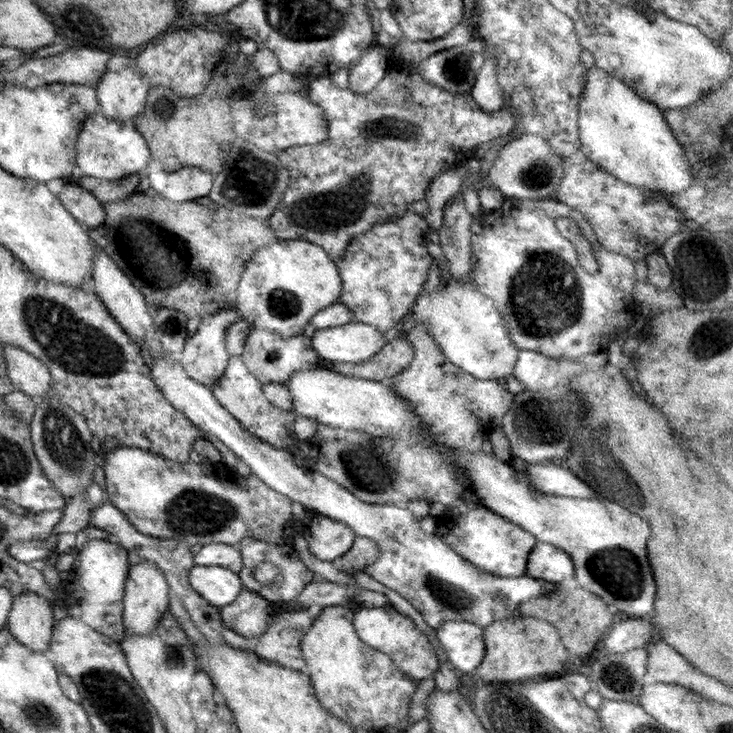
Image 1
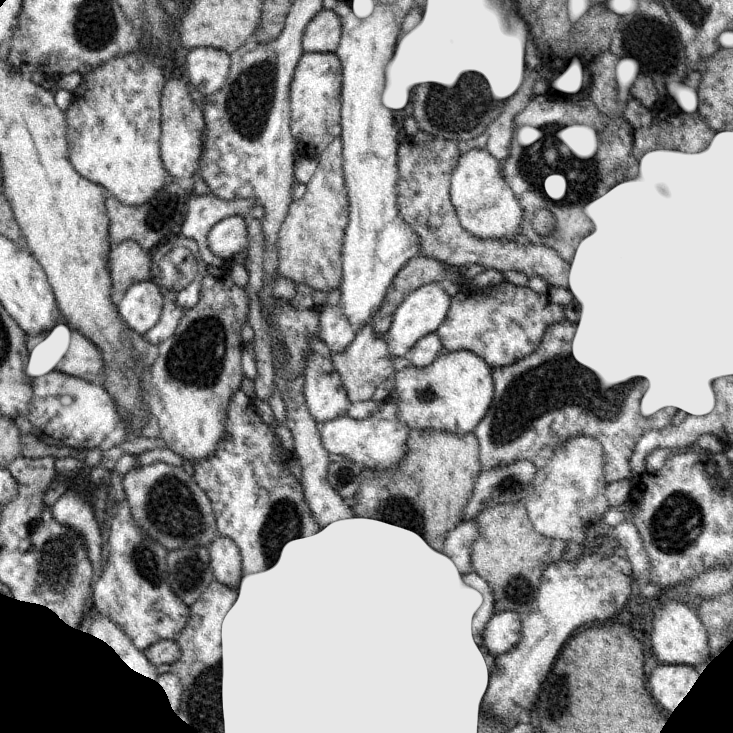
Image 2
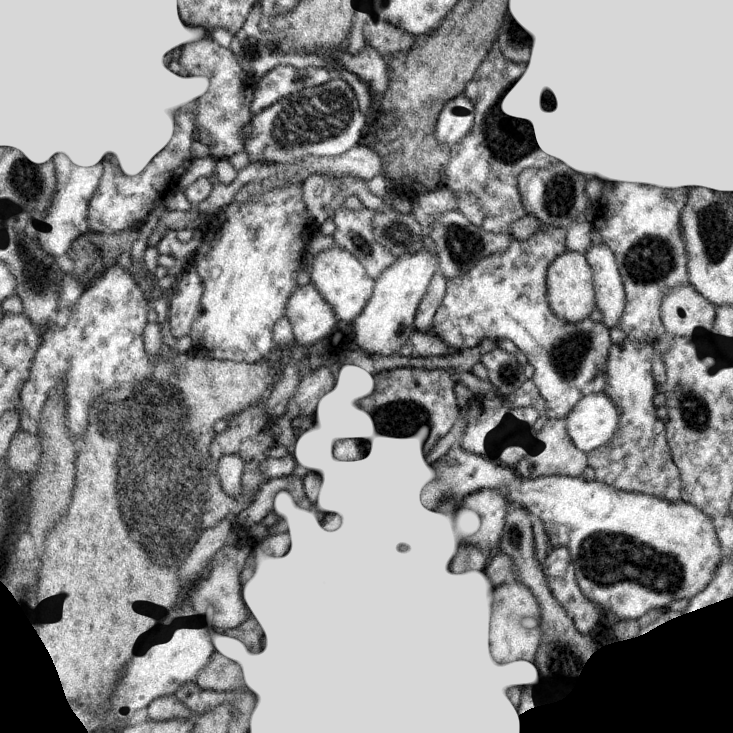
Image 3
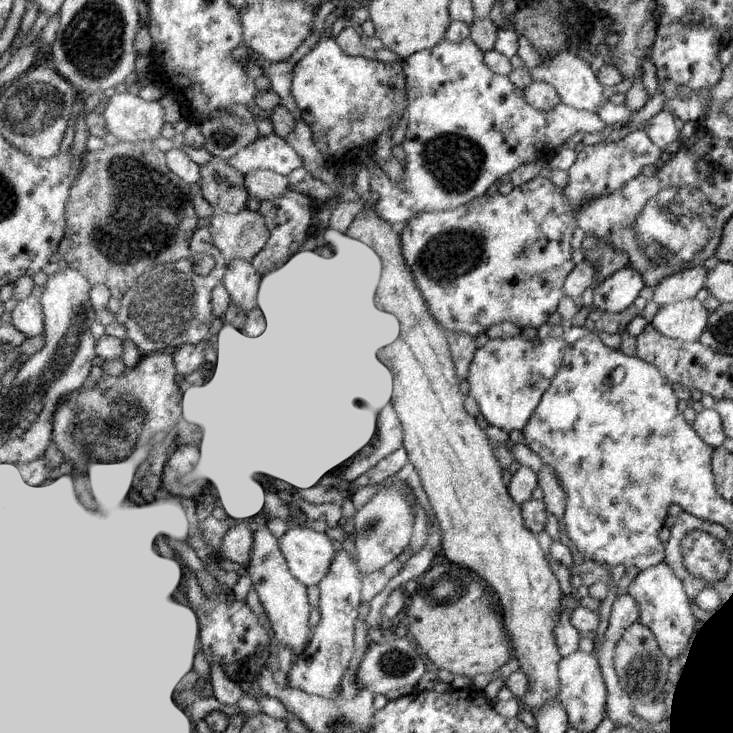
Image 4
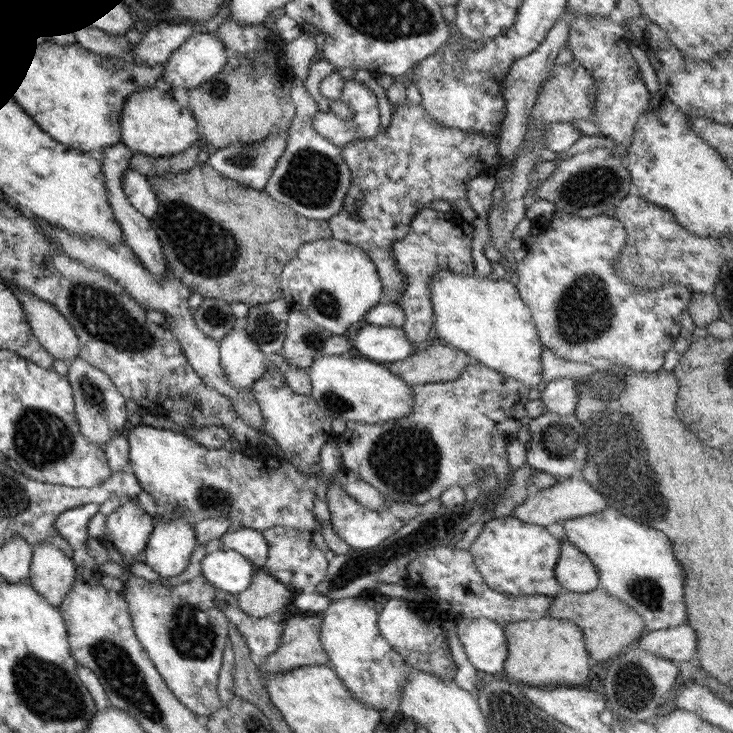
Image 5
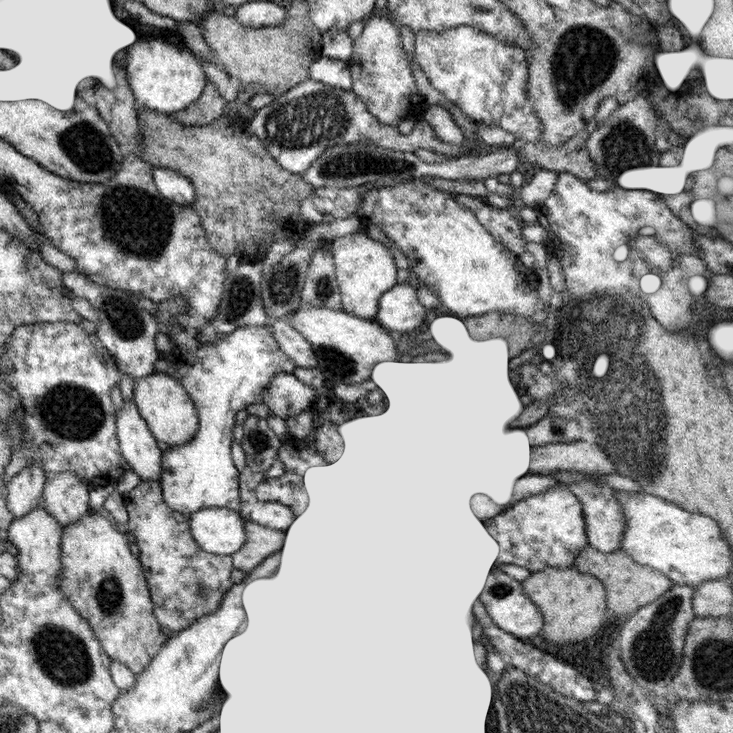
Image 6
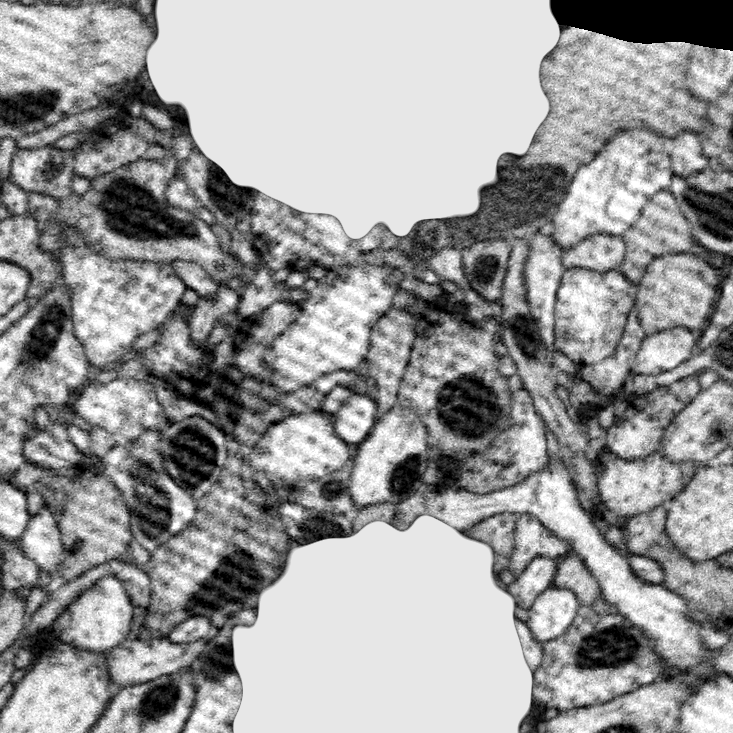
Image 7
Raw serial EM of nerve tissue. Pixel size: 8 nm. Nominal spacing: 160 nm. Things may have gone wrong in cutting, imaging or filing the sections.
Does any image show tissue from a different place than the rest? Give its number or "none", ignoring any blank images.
4

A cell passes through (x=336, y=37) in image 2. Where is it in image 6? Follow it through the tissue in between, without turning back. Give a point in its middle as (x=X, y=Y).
(x=605, y=523)

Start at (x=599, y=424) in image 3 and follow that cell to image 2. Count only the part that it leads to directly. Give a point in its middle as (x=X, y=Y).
(x=141, y=305)

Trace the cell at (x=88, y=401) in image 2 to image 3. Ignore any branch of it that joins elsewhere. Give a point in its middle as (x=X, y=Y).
(x=608, y=292)

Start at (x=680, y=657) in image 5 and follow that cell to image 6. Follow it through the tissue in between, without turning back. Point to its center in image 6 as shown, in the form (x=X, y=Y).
(x=714, y=599)

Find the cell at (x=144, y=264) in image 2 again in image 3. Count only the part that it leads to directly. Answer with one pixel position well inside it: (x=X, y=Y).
(x=554, y=453)

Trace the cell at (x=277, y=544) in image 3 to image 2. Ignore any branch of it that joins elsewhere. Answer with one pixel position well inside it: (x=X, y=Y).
(x=314, y=118)

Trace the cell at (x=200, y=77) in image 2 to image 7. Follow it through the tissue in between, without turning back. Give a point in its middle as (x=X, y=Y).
(x=659, y=352)

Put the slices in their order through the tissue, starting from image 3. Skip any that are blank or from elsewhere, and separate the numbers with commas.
3, 6, 7, 5, 1, 2

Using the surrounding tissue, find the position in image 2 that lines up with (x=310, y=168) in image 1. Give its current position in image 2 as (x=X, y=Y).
(x=550, y=434)

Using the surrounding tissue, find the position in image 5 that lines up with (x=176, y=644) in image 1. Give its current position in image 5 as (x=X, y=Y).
(x=191, y=629)

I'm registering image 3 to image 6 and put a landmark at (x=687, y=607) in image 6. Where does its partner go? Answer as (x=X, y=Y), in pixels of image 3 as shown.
(x=203, y=713)

